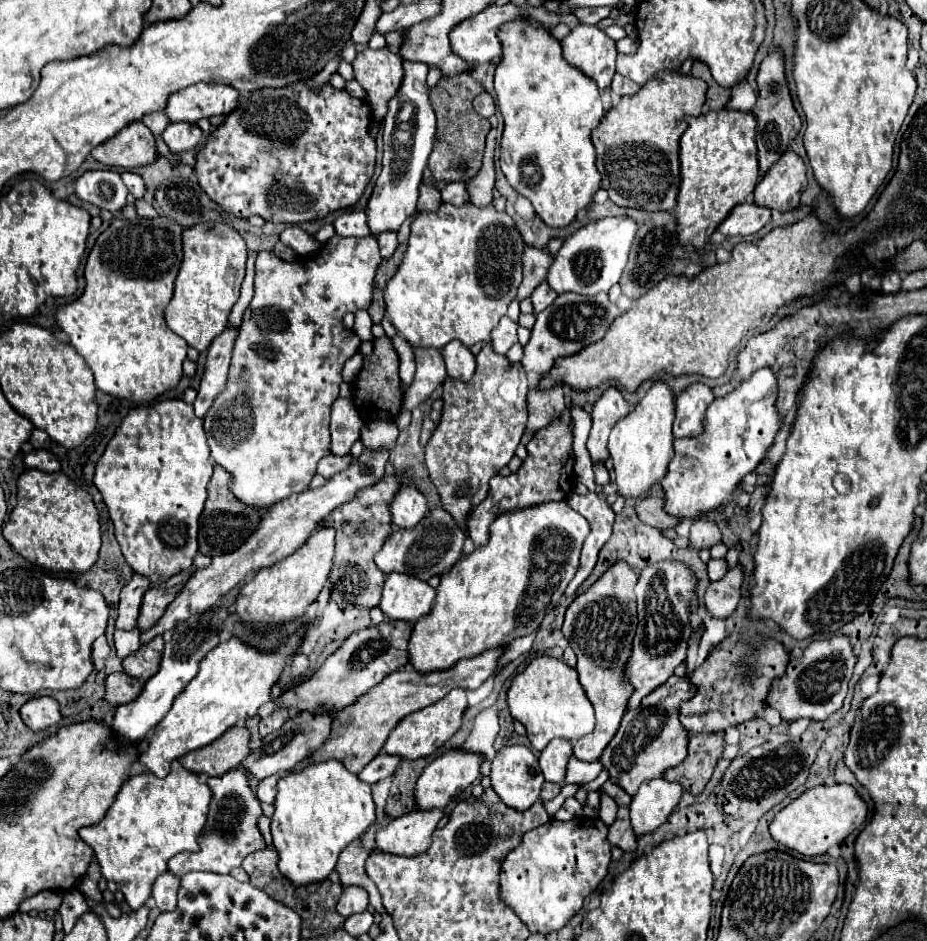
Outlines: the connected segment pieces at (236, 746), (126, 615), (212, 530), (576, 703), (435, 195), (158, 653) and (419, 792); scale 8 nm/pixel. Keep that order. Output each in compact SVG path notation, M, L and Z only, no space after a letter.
M230 727L230 731L222 735L222 739L216 739L214 743L210 743L210 747L202 747L202 751L190 751L190 755L184 755L180 763L194 773L210 777L224 775L246 759L246 755L250 753L248 741L250 731L246 727Z
M134 573L134 577L130 579L130 583L122 589L120 593L120 605L118 605L118 619L116 619L116 627L118 629L136 629L136 619L140 613L140 603L144 593L150 589L150 579L146 579L144 575Z
M220 465L214 467L214 475L208 483L208 499L204 505L204 511L200 515L200 533L198 533L198 543L200 543L200 553L204 555L220 555L220 553L228 553L238 549L248 535L258 527L258 515L262 517L264 511L254 511L252 507L246 507L244 503L240 503L234 493L228 489L230 483L230 475L228 471L224 471Z
M536 657L520 675L512 679L506 695L510 713L526 725L528 739L534 749L542 751L552 739L568 735L586 735L594 731L594 709L578 681L574 667L554 657Z
M420 185L420 199L418 199L418 211L434 211L442 203L440 191L428 185Z
M156 637L154 641L142 645L136 653L128 655L122 661L122 669L136 679L148 681L152 675L156 675L158 667L160 667L160 659L162 659L162 649L164 649L164 641L162 637Z
M448 749L440 757L436 757L420 775L416 785L416 807L418 809L442 809L448 805L448 801L456 799L468 785L476 783L480 777L480 765L484 763L486 755L472 753L464 749Z

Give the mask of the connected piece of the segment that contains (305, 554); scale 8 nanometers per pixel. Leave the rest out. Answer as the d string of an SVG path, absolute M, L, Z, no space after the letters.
M324 523L318 525L318 529L298 551L282 559L282 563L274 563L274 567L264 567L258 571L258 575L244 583L236 599L236 613L242 617L242 621L252 623L256 629L264 629L268 625L280 625L284 621L302 617L306 607L316 601L332 571L334 533L336 531L332 527L326 527Z

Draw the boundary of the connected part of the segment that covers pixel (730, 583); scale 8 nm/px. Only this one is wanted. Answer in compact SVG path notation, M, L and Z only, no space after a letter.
M736 565L724 575L724 579L710 583L710 587L704 595L704 601L706 601L706 609L712 617L732 615L732 611L736 609L740 595L742 595L740 593L742 579L744 579L744 567Z

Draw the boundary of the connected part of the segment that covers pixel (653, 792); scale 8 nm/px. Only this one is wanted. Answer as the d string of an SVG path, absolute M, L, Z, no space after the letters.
M650 779L640 785L630 803L630 821L636 835L652 833L668 821L674 807L680 803L682 787L666 779Z

